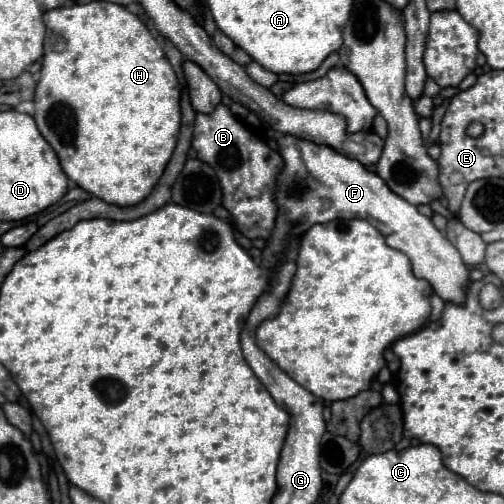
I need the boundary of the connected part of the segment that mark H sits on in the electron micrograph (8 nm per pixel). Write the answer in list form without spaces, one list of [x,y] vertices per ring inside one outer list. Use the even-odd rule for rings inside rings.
[[[113,2],[55,8],[45,14],[45,26],[43,68],[35,90],[39,132],[59,156],[65,174],[83,190],[115,206],[143,202],[171,160],[181,124],[181,90],[161,44],[135,14]]]

